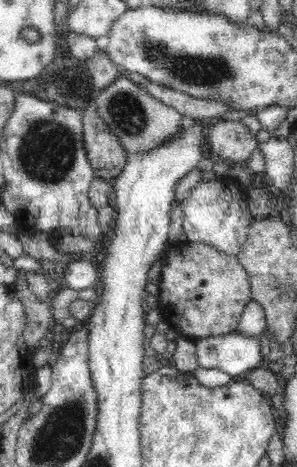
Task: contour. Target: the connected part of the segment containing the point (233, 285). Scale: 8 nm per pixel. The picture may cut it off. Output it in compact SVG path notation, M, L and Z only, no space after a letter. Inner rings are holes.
M183 242L167 249L165 265L158 266L160 272L160 294L158 307L164 320L176 331L190 339L205 339L222 336L238 330L247 303L252 299L250 276L233 254L221 253L212 245L203 242Z

